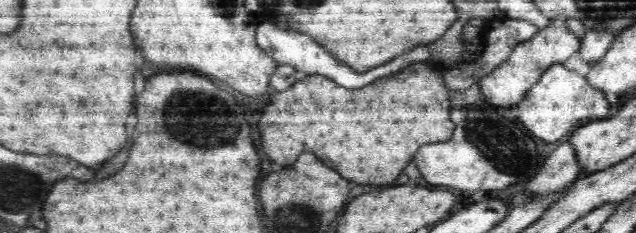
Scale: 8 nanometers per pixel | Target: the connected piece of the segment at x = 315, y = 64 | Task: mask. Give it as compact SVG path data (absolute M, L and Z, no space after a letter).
M257 20L255 40L260 48L270 57L274 58L277 64L290 64L299 75L320 74L329 77L338 85L348 87L348 89L352 89L352 87L354 87L354 89L364 87L364 85L372 83L372 81L378 79L378 77L384 77L384 75L388 75L388 73L394 73L394 71L404 69L416 62L426 62L432 57L432 52L430 52L428 44L422 44L406 50L404 53L398 55L396 59L392 59L390 63L385 63L384 65L380 65L380 67L374 67L374 69L370 69L370 71L366 71L366 73L358 73L358 71L354 71L352 67L340 63L336 57L332 57L330 51L316 42L312 36L296 30L282 29L276 26L274 22L270 22L270 20Z

